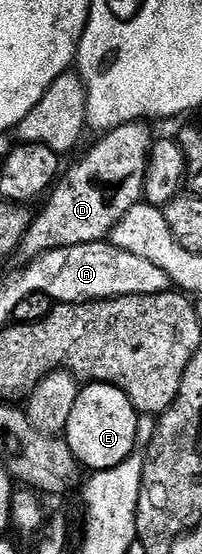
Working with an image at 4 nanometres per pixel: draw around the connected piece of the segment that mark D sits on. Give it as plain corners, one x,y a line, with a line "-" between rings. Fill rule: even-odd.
135,122
109,129
103,135
106,137
75,168
70,168
67,172
65,169
64,175
49,193
42,213
39,216
37,213
31,219
30,229
27,230
20,245
21,255
26,255
26,258
37,258
57,248
97,244
109,237
110,231
117,226
120,218
124,218
124,214
128,214
128,210
132,210
132,206
136,206
143,199
146,190
146,171
150,165
152,151
152,139
150,140
150,132
146,126
145,123

